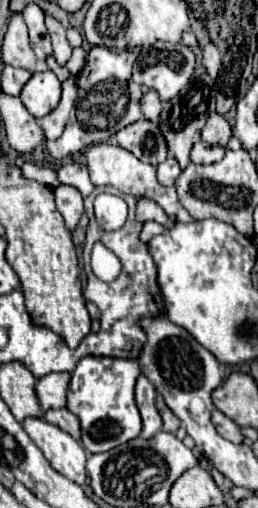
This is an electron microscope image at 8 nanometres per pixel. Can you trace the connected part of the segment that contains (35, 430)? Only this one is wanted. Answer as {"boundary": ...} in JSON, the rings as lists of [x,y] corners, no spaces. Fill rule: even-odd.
{"boundary":[[[26,418],[22,426],[56,472],[76,484],[86,482],[86,450],[80,442],[42,418]]]}

